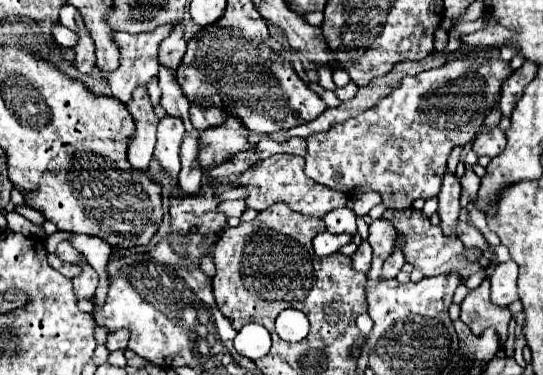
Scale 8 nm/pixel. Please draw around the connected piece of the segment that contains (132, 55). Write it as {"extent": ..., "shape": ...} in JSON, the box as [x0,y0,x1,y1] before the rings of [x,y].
{"extent":[103,24,175,104],"shape":[[[163,24],[161,28],[155,28],[153,32],[143,32],[143,34],[129,34],[129,32],[115,32],[115,42],[121,50],[121,66],[119,70],[111,74],[103,74],[103,78],[109,82],[113,96],[121,100],[123,104],[131,100],[131,92],[137,86],[147,84],[153,76],[159,72],[159,44],[173,32],[175,24]]]}

